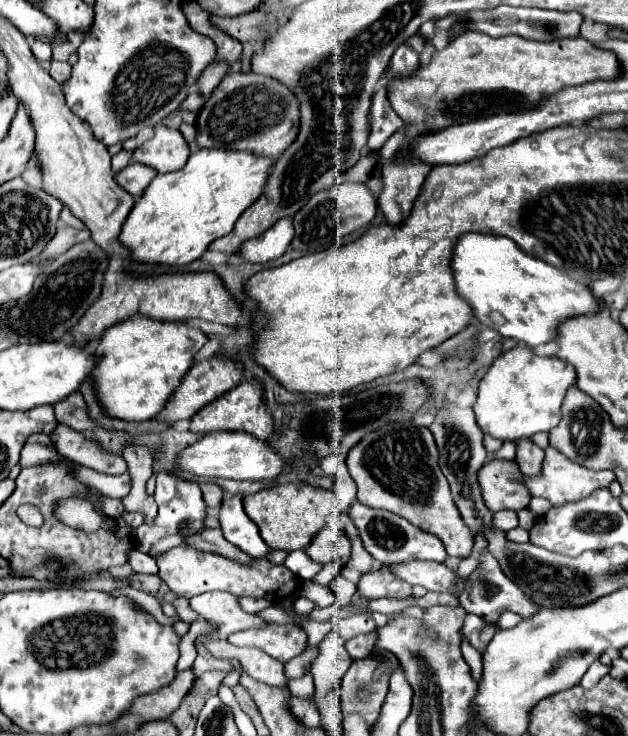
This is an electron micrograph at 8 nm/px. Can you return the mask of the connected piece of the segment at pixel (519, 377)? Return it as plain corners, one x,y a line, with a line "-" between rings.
516,346
498,356
480,380
478,400
474,404
476,422
484,434
502,442
530,438
536,432
550,432
560,422
562,400
574,380
576,372
568,362
554,356
536,356
530,348

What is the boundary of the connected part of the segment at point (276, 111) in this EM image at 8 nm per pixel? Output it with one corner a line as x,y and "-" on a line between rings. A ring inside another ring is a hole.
252,72
228,74
196,116
196,146
252,152
276,160
294,142
298,120
296,96
278,80

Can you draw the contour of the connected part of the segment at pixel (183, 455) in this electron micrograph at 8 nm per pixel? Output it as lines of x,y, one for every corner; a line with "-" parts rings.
214,432
180,450
176,468
202,478
270,480
284,470
284,460
264,440
258,440
246,432

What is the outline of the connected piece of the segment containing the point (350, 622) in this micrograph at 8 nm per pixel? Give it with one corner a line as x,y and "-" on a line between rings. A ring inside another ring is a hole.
368,614
342,618
342,620
338,620
334,626
340,626
340,628
338,628
338,632
342,634
342,638
344,638
344,640
350,640
350,638
354,638
354,636
358,636
358,634
368,634
368,632
372,632
372,630
376,628
376,624
374,620
372,620
372,616

